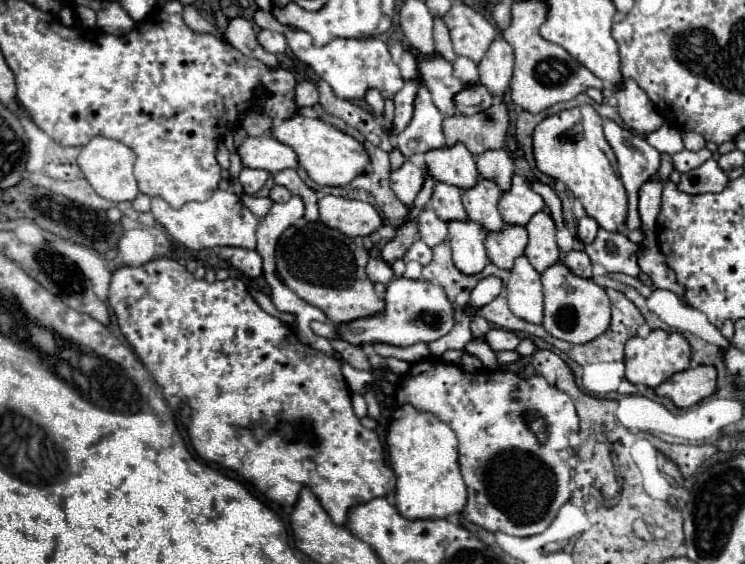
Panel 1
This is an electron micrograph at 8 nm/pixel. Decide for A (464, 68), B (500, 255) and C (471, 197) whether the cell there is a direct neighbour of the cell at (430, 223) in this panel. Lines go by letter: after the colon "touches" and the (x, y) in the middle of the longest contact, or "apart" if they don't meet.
A: apart
B: apart
C: apart

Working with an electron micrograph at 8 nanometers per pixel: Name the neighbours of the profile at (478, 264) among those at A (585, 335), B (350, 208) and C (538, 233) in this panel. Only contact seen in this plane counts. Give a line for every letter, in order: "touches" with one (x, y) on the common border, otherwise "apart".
A: apart
B: apart
C: apart

